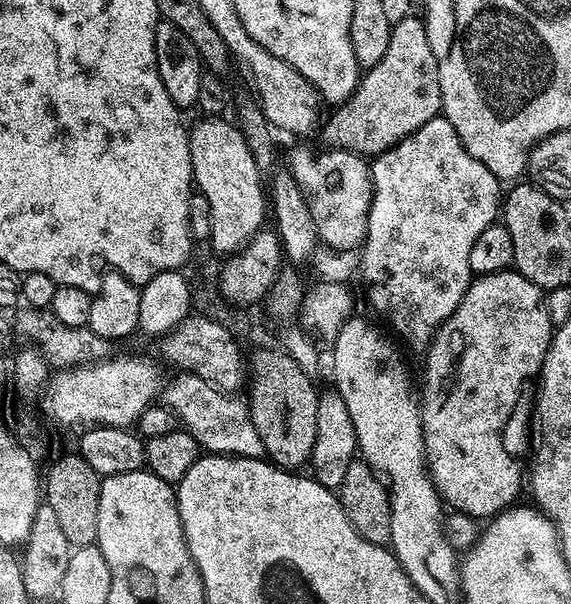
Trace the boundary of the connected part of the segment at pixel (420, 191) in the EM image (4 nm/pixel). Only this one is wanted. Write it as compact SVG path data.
M444 114L433 117L432 120L422 125L415 135L405 137L395 148L375 157L371 161L370 171L372 174L372 205L368 215L368 237L362 245L361 264L358 272L360 276L364 275L364 280L368 283L368 300L372 303L373 310L381 312L392 323L391 331L401 341L404 339L410 347L424 350L432 343L436 329L443 324L446 318L450 318L450 314L454 314L458 302L462 302L469 284L474 279L474 274L470 270L470 250L474 247L478 234L482 234L482 230L486 230L486 226L497 223L498 213L502 208L502 184L494 174L490 174L490 170L486 170L486 166L482 166L482 162L478 162L476 156L471 156L465 150L454 126L450 126L448 116Z

